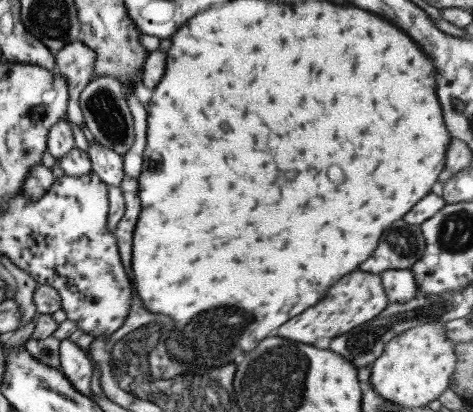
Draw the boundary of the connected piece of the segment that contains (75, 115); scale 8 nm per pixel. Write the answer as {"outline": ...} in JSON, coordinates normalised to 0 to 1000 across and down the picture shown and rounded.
{"outline":[[[152,100],[152,104],[135,109],[131,119],[112,126],[110,136],[114,170],[123,172],[123,180],[131,180],[146,199],[135,291],[146,299],[148,313],[152,313],[156,354],[182,367],[188,347],[171,313],[178,289],[169,260],[165,260],[165,233],[195,192],[195,163],[199,163],[203,126],[169,100]]]}

